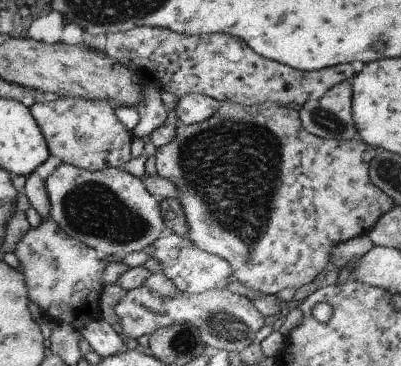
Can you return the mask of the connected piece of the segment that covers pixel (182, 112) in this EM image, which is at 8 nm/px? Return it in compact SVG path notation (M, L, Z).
M185 94L177 100L173 114L175 114L179 124L193 126L193 124L199 124L203 120L209 120L209 116L213 116L217 112L217 108L221 108L221 102L213 100L211 96Z

